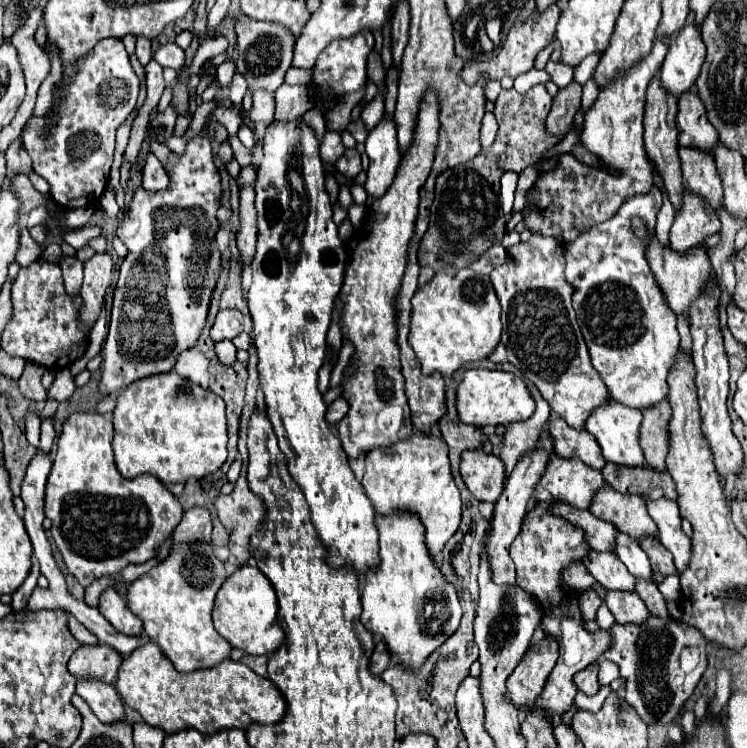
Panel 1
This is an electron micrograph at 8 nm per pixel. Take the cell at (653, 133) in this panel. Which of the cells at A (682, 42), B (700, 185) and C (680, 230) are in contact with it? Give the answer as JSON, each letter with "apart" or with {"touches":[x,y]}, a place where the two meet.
{"A":{"touches":[664,87]},"B":{"touches":[680,166]},"C":{"touches":[681,198]}}

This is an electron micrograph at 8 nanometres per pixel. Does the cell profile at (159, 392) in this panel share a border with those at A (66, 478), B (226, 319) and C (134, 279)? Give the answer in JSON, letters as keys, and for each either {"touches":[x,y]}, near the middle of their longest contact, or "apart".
{"A":{"touches":[118,469]},"B":"apart","C":{"touches":[143,378]}}

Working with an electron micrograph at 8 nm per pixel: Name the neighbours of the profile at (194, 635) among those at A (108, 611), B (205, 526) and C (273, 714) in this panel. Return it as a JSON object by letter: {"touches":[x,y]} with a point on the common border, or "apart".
{"A":{"touches":[133,612]},"B":{"touches":[192,541]},"C":{"touches":[174,665]}}

